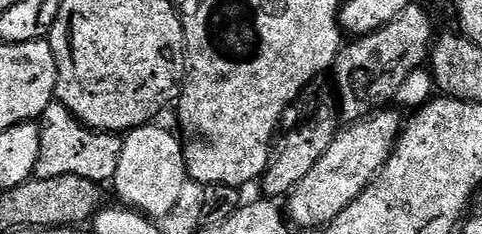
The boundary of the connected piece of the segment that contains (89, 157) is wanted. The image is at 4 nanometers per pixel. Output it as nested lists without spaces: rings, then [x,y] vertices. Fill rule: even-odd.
[[[57,102],[50,104],[40,118],[40,158],[36,158],[34,176],[37,179],[64,178],[64,174],[76,174],[76,178],[88,178],[99,182],[113,181],[116,166],[120,166],[122,153],[121,135],[98,132],[81,124],[68,110]]]

